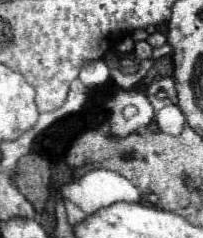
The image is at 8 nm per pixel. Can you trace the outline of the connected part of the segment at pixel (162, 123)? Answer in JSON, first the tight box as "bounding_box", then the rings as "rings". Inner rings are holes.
{"bounding_box":[156,105,186,135],"rings":[[[166,105],[156,113],[156,125],[162,133],[168,135],[180,135],[184,125],[186,125],[186,117],[180,113],[180,109],[176,105]]]}

